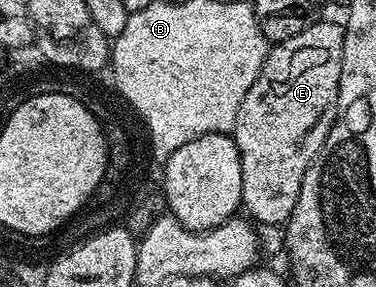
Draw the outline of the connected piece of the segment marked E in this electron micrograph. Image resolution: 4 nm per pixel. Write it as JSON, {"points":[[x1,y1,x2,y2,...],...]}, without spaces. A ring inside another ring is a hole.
{"points":[[312,20,301,32,297,35,293,35,293,39,285,39,284,41,272,44,267,58,265,59,265,63,261,67,261,71,253,83,253,87,249,87,249,91,241,103,241,111,237,111,233,136,235,139,235,146,239,149,239,158,241,159,242,208,244,210,248,209,248,211,252,213,250,216,254,218,260,226,262,226,261,224,279,225,279,227,286,226,288,219,291,218,293,207,297,203,297,195,301,195,301,183,303,182,305,171,321,151,321,147,325,143,325,139,333,127,335,116,339,110,339,80,341,79,341,59,343,58,343,31,344,26,340,24,340,22,338,25,335,21]]}

